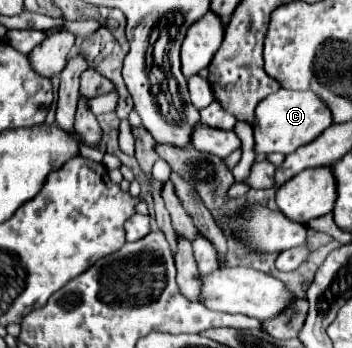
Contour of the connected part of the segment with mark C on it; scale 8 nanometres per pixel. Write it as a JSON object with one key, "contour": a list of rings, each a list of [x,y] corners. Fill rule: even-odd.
{"contour":[[[279,89],[277,93],[265,97],[255,109],[255,151],[289,155],[301,145],[311,143],[331,125],[331,111],[327,109],[325,101],[319,101],[319,97],[315,97],[315,93]]]}

